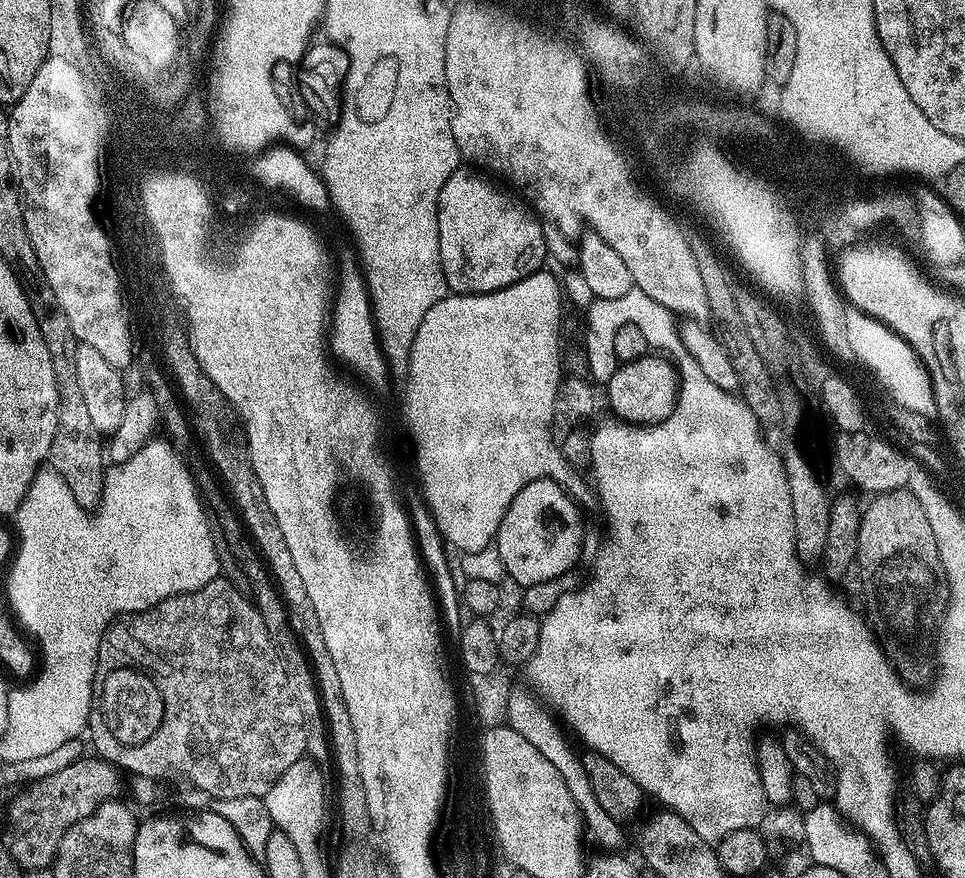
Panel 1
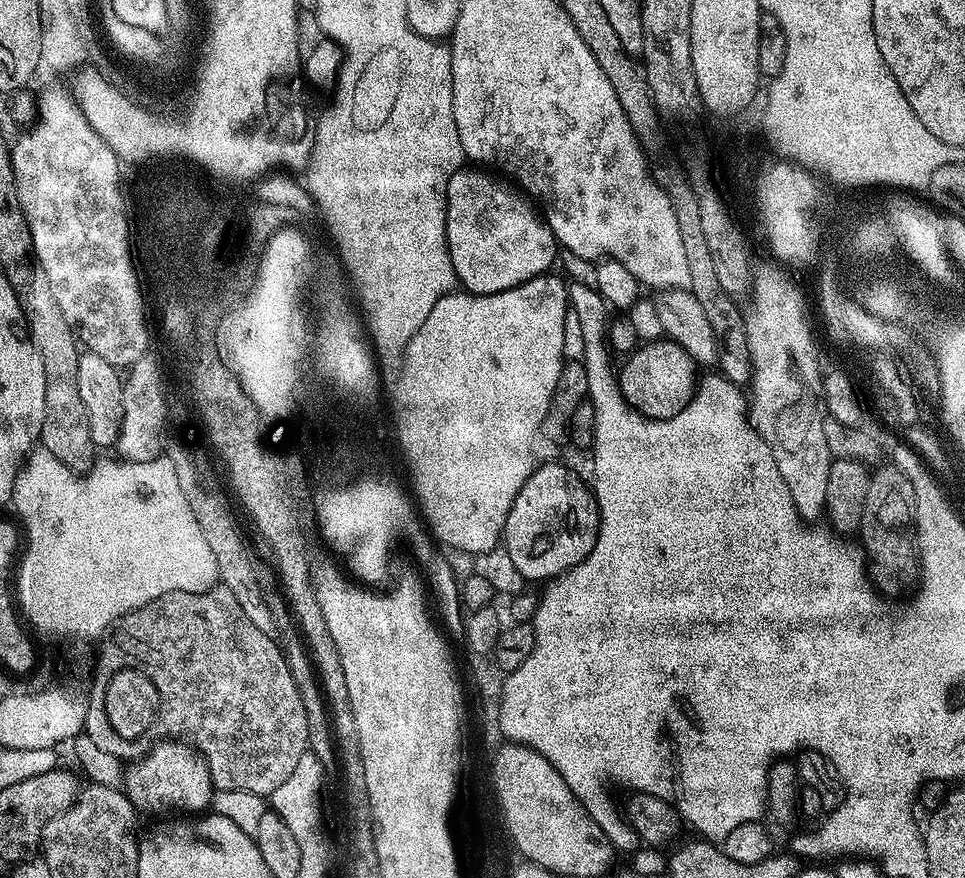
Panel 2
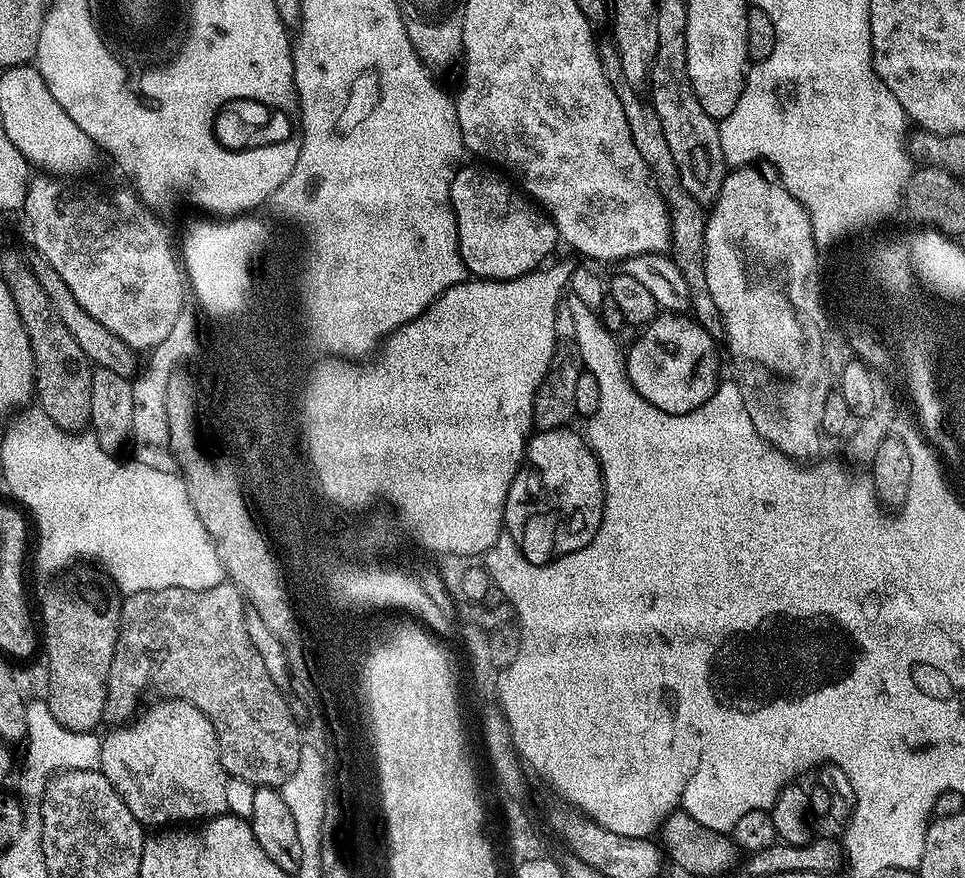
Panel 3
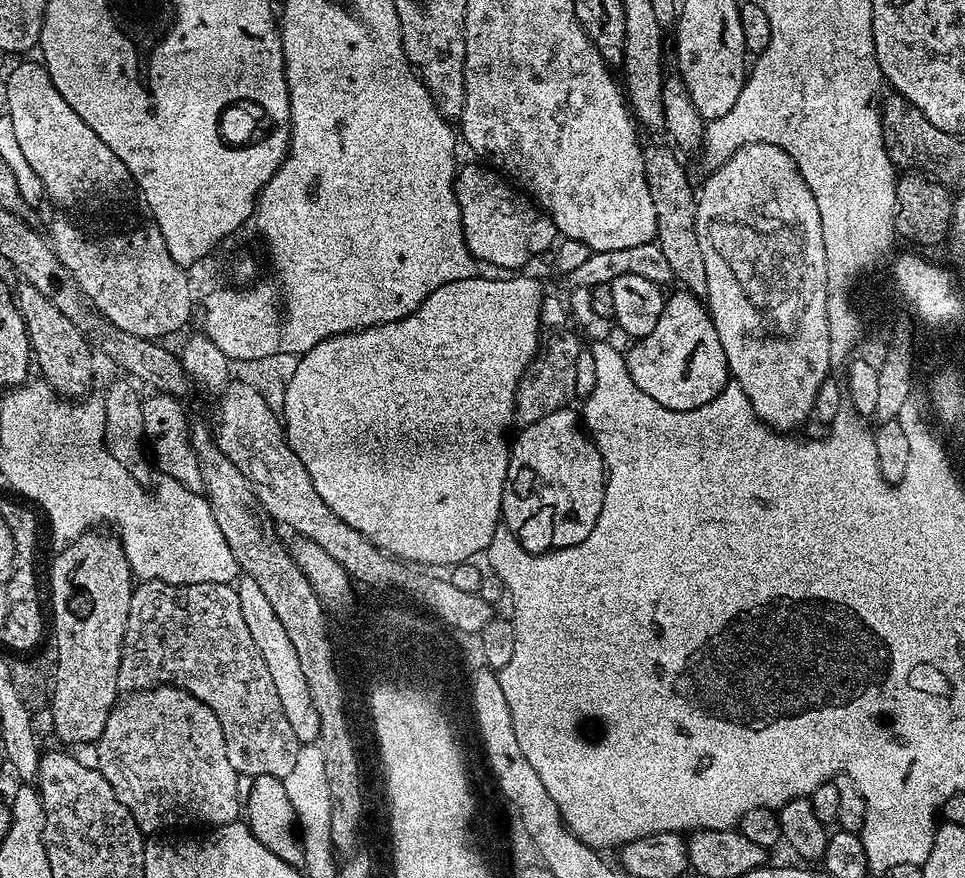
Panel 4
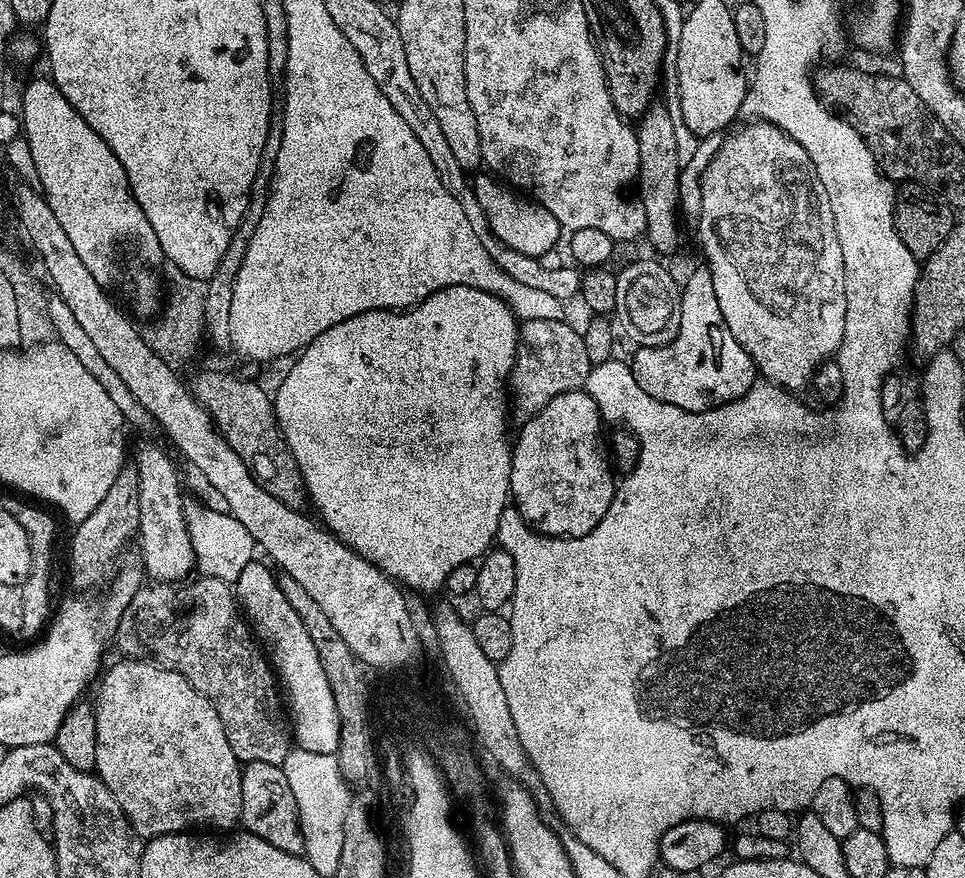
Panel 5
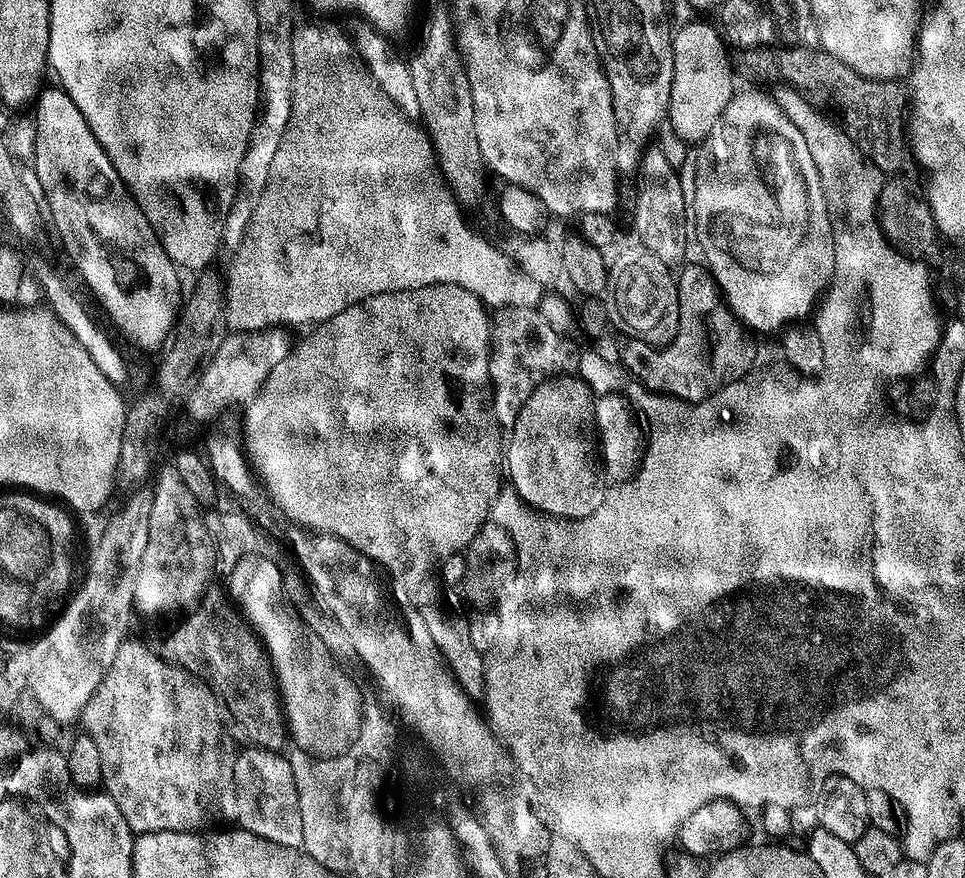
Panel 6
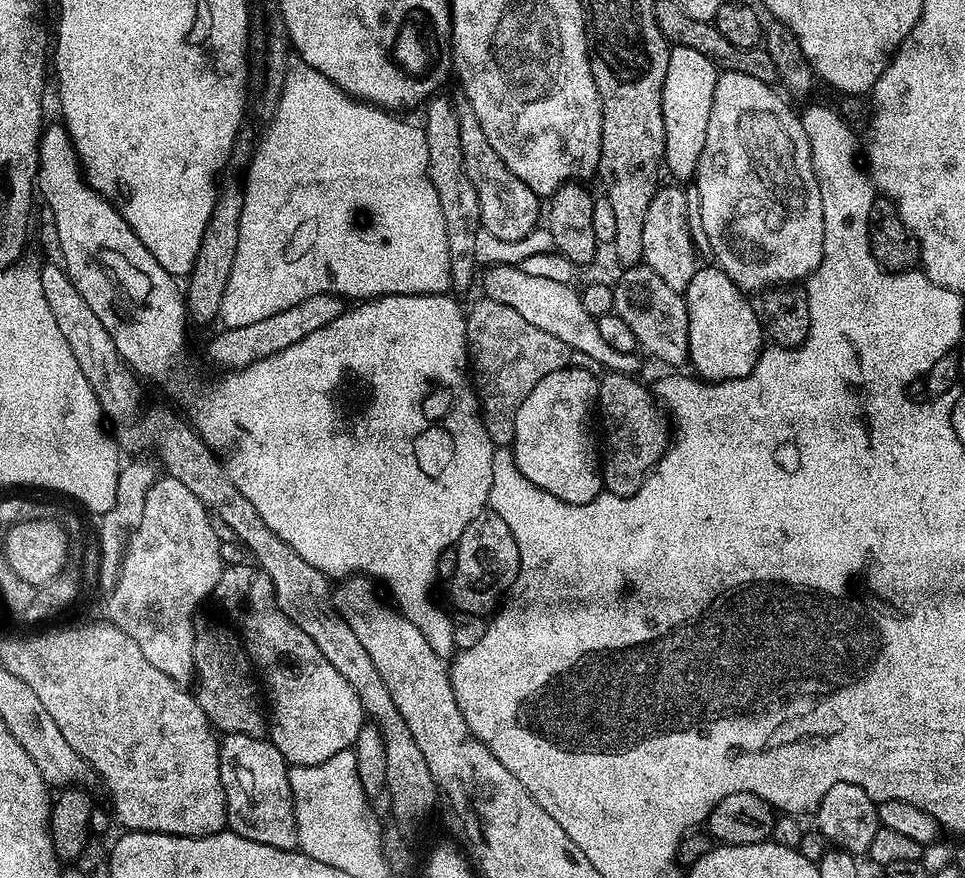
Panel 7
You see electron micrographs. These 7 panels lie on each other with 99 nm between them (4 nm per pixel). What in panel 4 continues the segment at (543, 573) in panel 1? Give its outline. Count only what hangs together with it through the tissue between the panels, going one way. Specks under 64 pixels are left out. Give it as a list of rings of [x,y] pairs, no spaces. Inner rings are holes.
[[[568,406],[555,410],[552,414],[548,414],[544,418],[539,419],[538,422],[521,427],[518,431],[520,433],[518,433],[517,436],[515,433],[514,439],[510,444],[510,451],[508,453],[508,477],[502,490],[502,506],[500,507],[500,511],[502,513],[503,523],[507,524],[509,530],[514,533],[520,545],[522,545],[527,552],[535,552],[537,554],[551,552],[553,548],[565,548],[566,546],[574,546],[578,542],[582,542],[590,534],[590,530],[594,530],[594,526],[598,522],[598,514],[602,514],[604,481],[606,479],[604,459],[596,443],[592,441],[592,437],[589,436],[587,431],[582,427],[581,417],[577,415],[577,413],[575,416],[571,410],[572,408]]]

